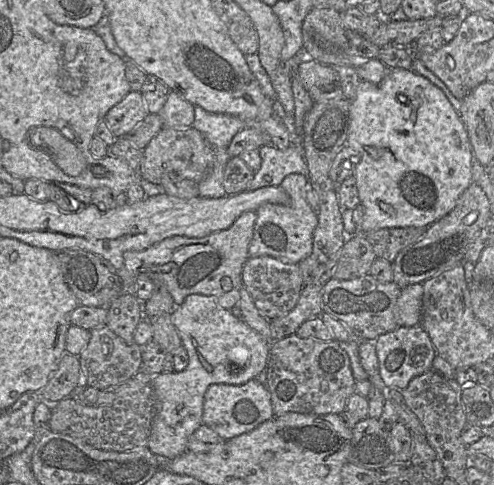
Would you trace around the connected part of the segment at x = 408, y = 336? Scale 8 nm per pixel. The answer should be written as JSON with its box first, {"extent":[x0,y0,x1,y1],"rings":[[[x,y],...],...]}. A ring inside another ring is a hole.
{"extent":[374,325,436,391],"rings":[[[421,325],[399,326],[392,331],[379,335],[374,344],[379,374],[384,384],[400,391],[407,387],[414,377],[430,370],[436,355],[430,337]]]}

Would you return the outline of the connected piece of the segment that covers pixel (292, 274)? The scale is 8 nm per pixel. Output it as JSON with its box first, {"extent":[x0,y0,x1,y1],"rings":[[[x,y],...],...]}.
{"extent":[241,256,303,321],"rings":[[[272,256],[248,258],[242,269],[241,281],[257,310],[269,321],[293,309],[303,289],[299,265],[287,264]]]}

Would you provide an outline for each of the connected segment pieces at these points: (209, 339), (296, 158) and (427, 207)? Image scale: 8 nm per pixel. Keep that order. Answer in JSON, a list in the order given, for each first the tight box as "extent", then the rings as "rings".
[{"extent":[148,294,270,459],"rings":[[[190,294],[171,313],[171,321],[188,355],[188,364],[180,372],[159,373],[152,377],[155,414],[148,439],[148,448],[155,456],[174,459],[187,450],[192,433],[202,424],[204,394],[211,384],[241,385],[255,378],[267,364],[270,342],[251,329],[241,318],[219,305],[214,296]]]},{"extent":[245,144,309,191],"rings":[[[269,144],[262,145],[258,150],[262,164],[245,191],[278,186],[287,175],[293,173],[302,174],[309,179],[308,167],[300,144],[290,145],[286,149],[278,149]]]},{"extent":[347,68,473,234],"rings":[[[389,68],[384,78],[378,83],[361,81],[355,98],[350,101],[347,145],[357,153],[359,158],[354,176],[360,203],[364,206],[364,215],[358,227],[358,233],[365,234],[373,230],[391,227],[428,227],[454,208],[461,194],[473,181],[471,171],[472,147],[468,132],[459,113],[454,109],[441,89],[411,69]]]}]

